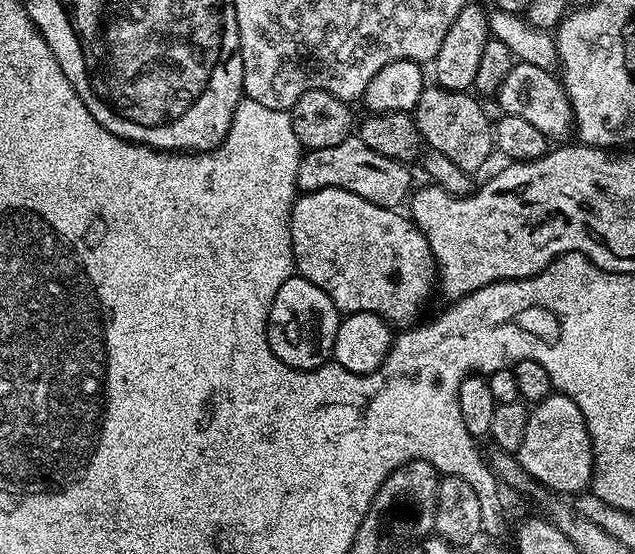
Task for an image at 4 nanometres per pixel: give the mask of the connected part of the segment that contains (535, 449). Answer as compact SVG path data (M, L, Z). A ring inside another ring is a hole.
M554 393L530 410L527 434L516 456L540 486L553 493L581 493L590 486L593 477L593 442L579 405L571 397Z

